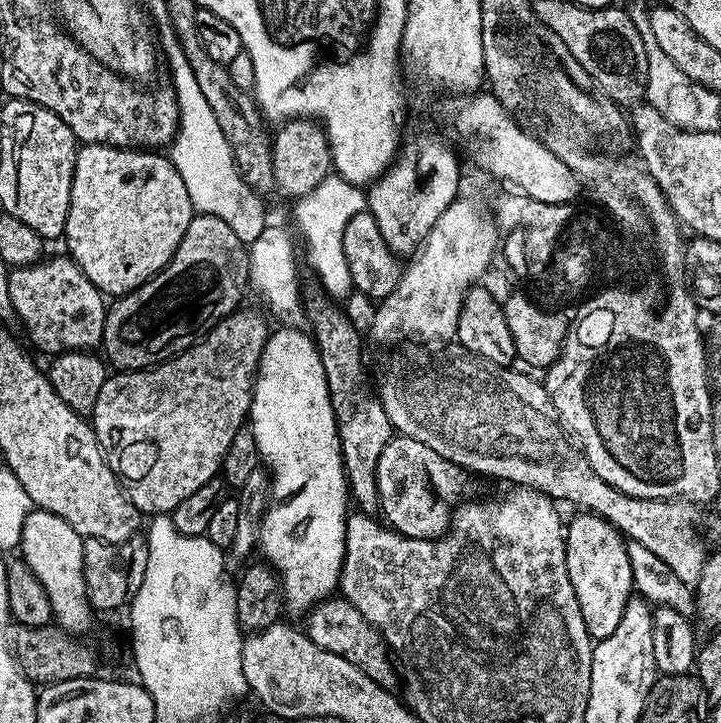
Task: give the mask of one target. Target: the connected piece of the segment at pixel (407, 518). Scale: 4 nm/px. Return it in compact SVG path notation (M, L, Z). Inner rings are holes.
M393 435L388 445L382 450L378 458L376 481L378 482L379 511L388 512L387 523L402 536L413 538L440 538L448 531L450 519L450 505L452 499L464 488L466 473L454 462L442 458L442 454L434 454L426 442L414 442L409 436Z

